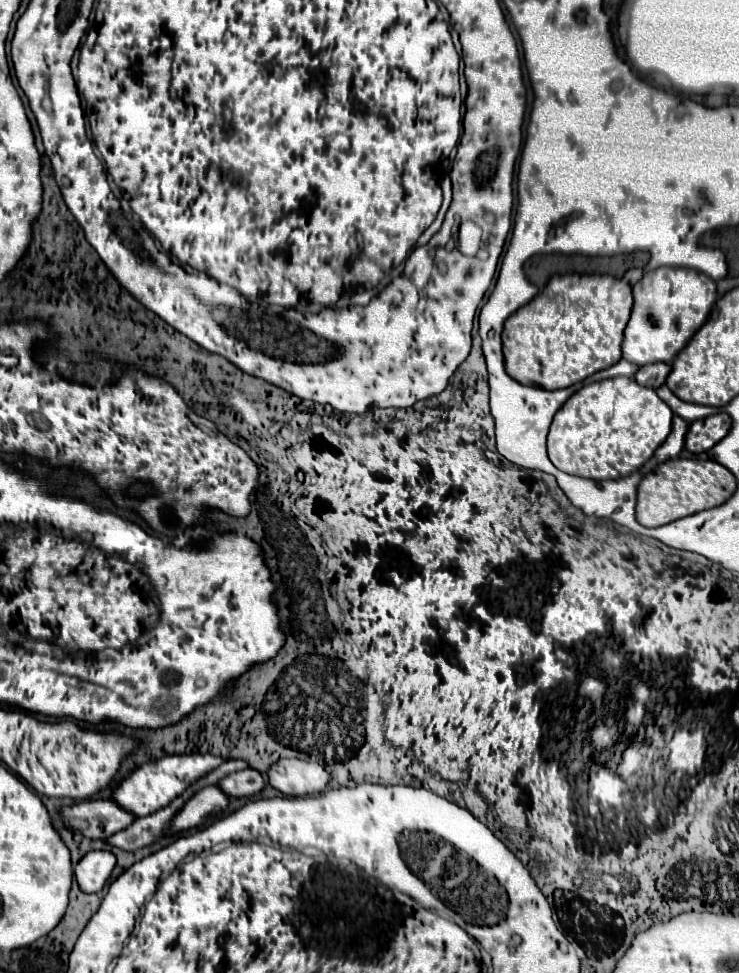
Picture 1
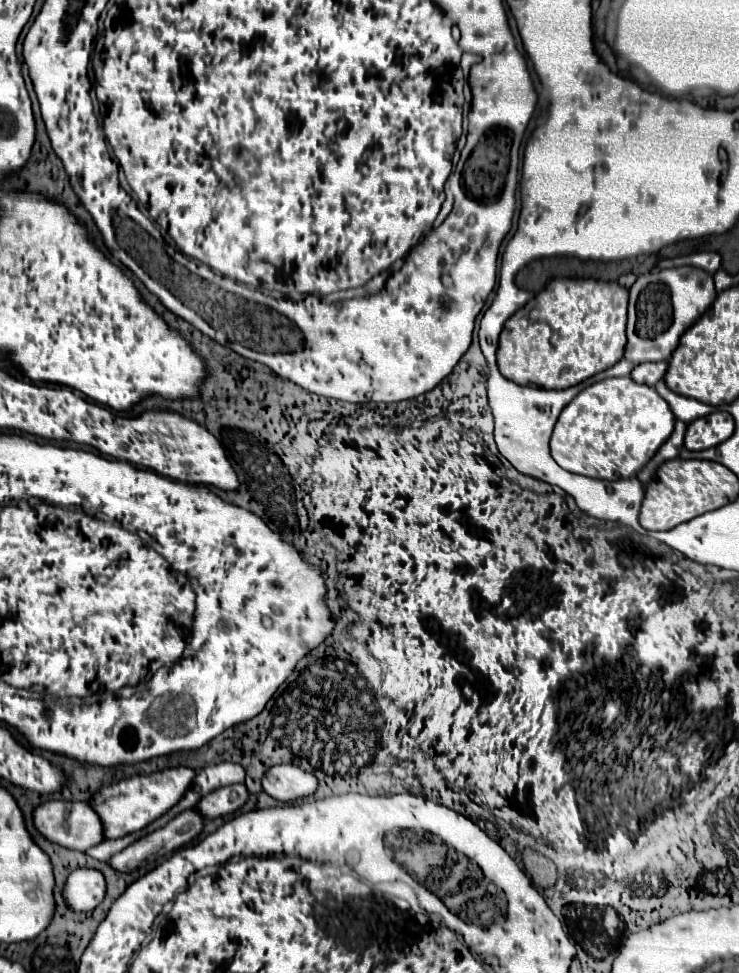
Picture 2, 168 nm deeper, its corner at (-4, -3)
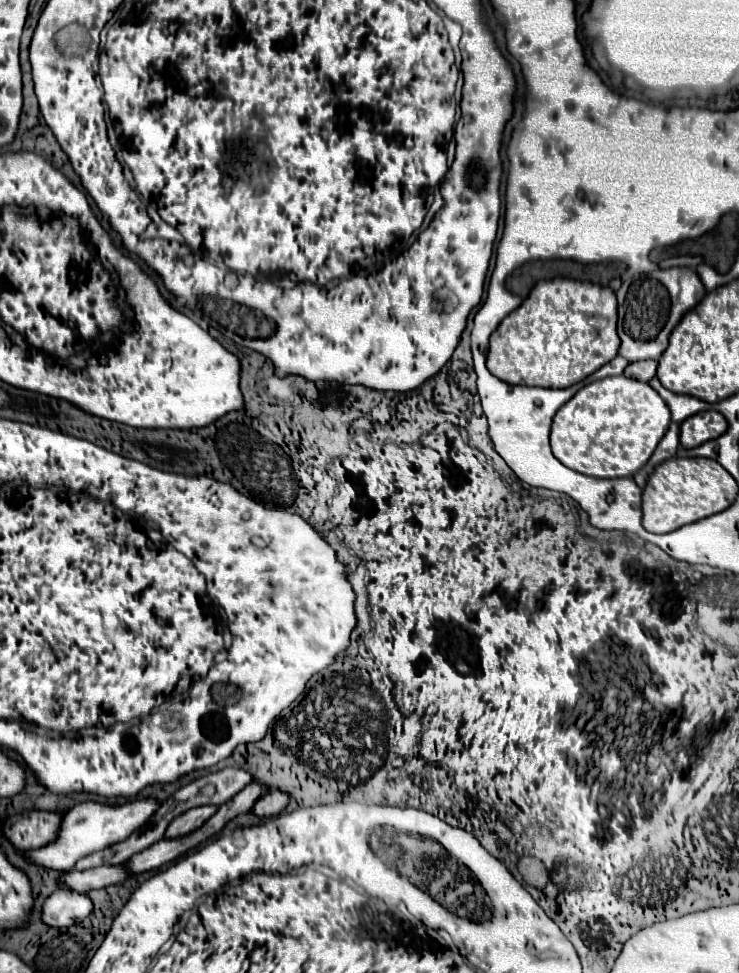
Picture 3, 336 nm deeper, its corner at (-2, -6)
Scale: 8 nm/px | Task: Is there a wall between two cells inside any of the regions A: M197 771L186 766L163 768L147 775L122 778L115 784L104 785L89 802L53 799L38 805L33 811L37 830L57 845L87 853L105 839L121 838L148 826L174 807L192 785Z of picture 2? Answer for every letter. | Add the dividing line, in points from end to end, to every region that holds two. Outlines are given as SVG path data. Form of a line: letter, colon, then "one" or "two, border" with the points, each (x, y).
A: two, border (89, 803), (103, 824), (103, 835), (105, 838)

